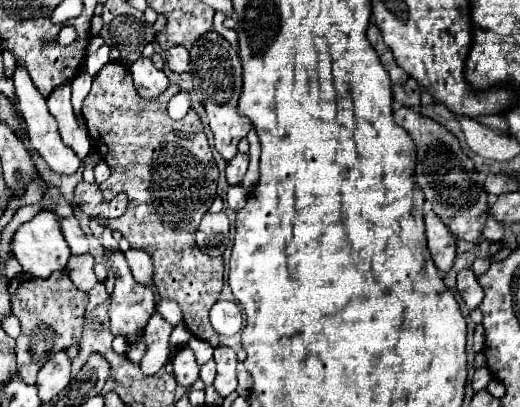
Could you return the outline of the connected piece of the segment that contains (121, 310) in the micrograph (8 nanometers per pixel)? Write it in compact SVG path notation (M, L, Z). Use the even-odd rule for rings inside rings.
M107 253L109 257L109 265L111 271L115 273L115 289L111 293L111 303L109 303L108 315L110 319L110 330L113 335L121 335L125 337L125 341L131 345L139 339L139 335L145 331L147 321L153 315L153 291L149 287L139 285L133 275L131 269L123 257L123 253ZM123 293L123 297L121 297Z

